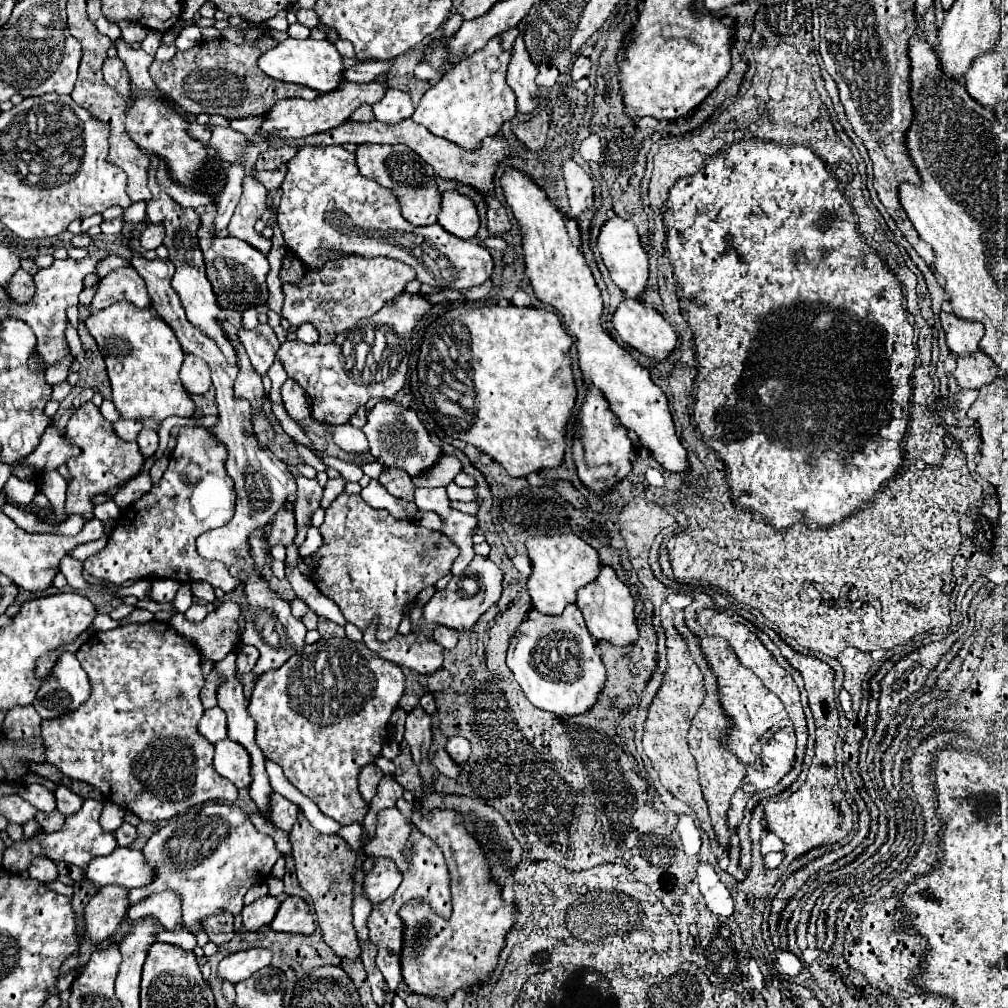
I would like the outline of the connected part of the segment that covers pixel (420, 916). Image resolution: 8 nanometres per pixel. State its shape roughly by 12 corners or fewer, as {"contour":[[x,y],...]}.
{"contour":[[454,811],[412,815],[442,847],[452,917],[406,903],[402,975],[450,999],[486,983],[516,921]]}

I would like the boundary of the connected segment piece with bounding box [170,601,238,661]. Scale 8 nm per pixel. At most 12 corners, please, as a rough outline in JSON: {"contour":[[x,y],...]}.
{"contour":[[226,601],[202,623],[170,619],[210,661],[234,651],[238,605]]}

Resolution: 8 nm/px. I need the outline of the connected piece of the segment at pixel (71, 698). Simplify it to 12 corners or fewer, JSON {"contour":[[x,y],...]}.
{"contour":[[66,651],[34,699],[42,719],[76,711],[90,681]]}

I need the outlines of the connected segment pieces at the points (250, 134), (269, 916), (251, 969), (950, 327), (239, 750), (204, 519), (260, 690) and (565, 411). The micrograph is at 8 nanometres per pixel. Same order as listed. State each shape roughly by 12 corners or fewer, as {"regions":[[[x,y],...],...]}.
{"regions":[[[264,116],[230,121],[230,127],[254,139]],[[272,895],[242,909],[248,931],[270,925],[280,903]],[[246,949],[220,961],[218,977],[238,983],[270,965],[270,949]],[[940,313],[946,345],[956,355],[978,349],[982,323]],[[232,739],[216,743],[214,769],[238,789],[252,783],[250,757]],[[180,427],[162,483],[120,513],[86,573],[226,593],[198,535],[230,521],[226,449]],[[320,639],[254,685],[256,743],[340,825],[404,673]],[[460,307],[474,413],[438,427],[508,475],[564,457],[576,387],[552,311]]]}

